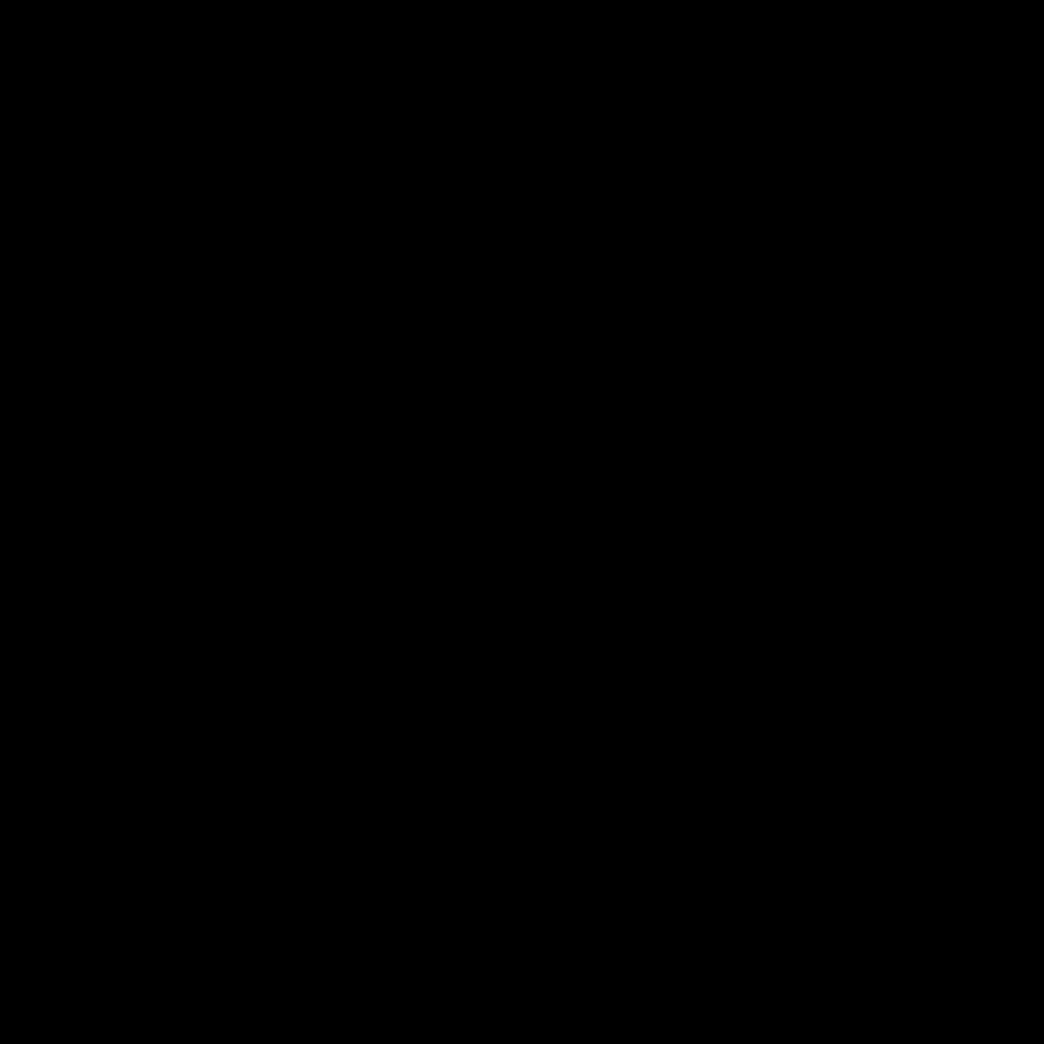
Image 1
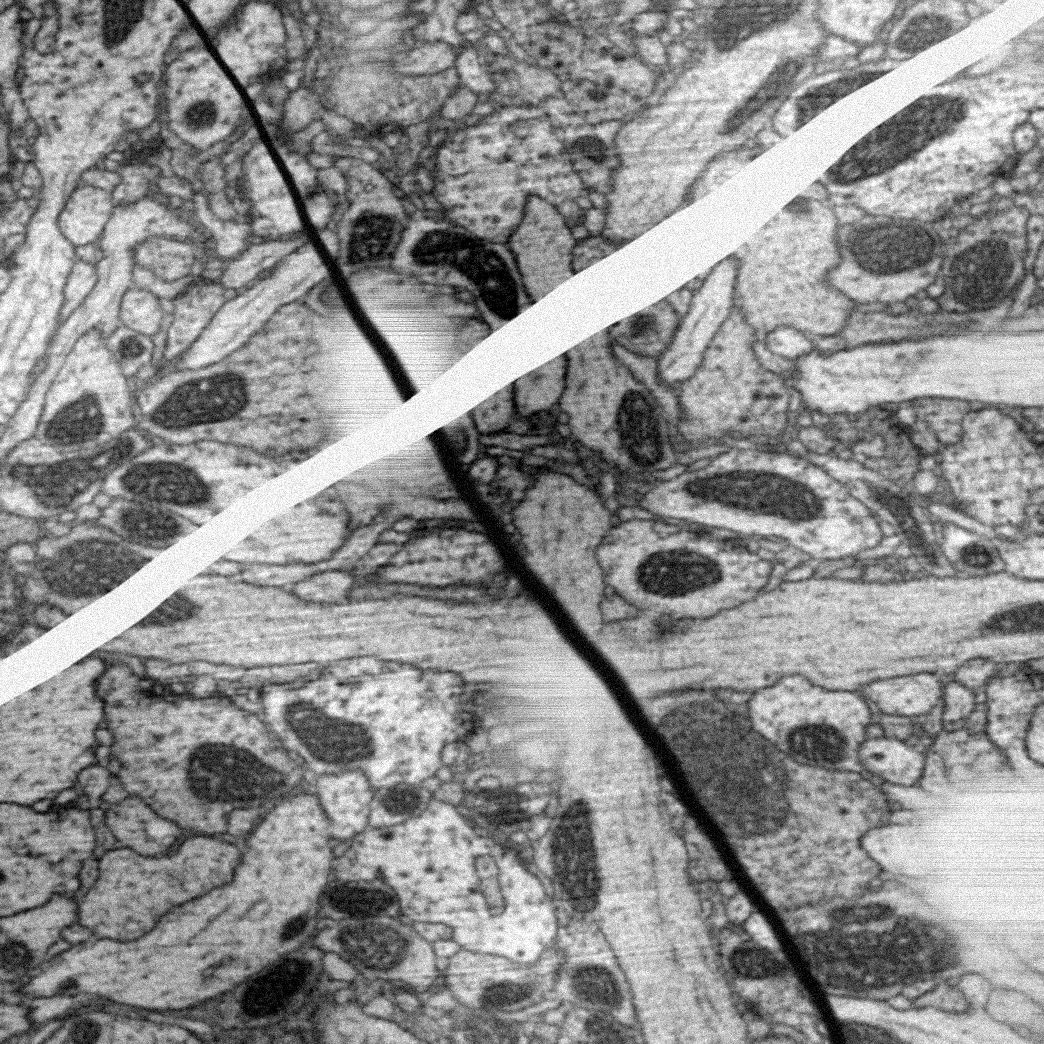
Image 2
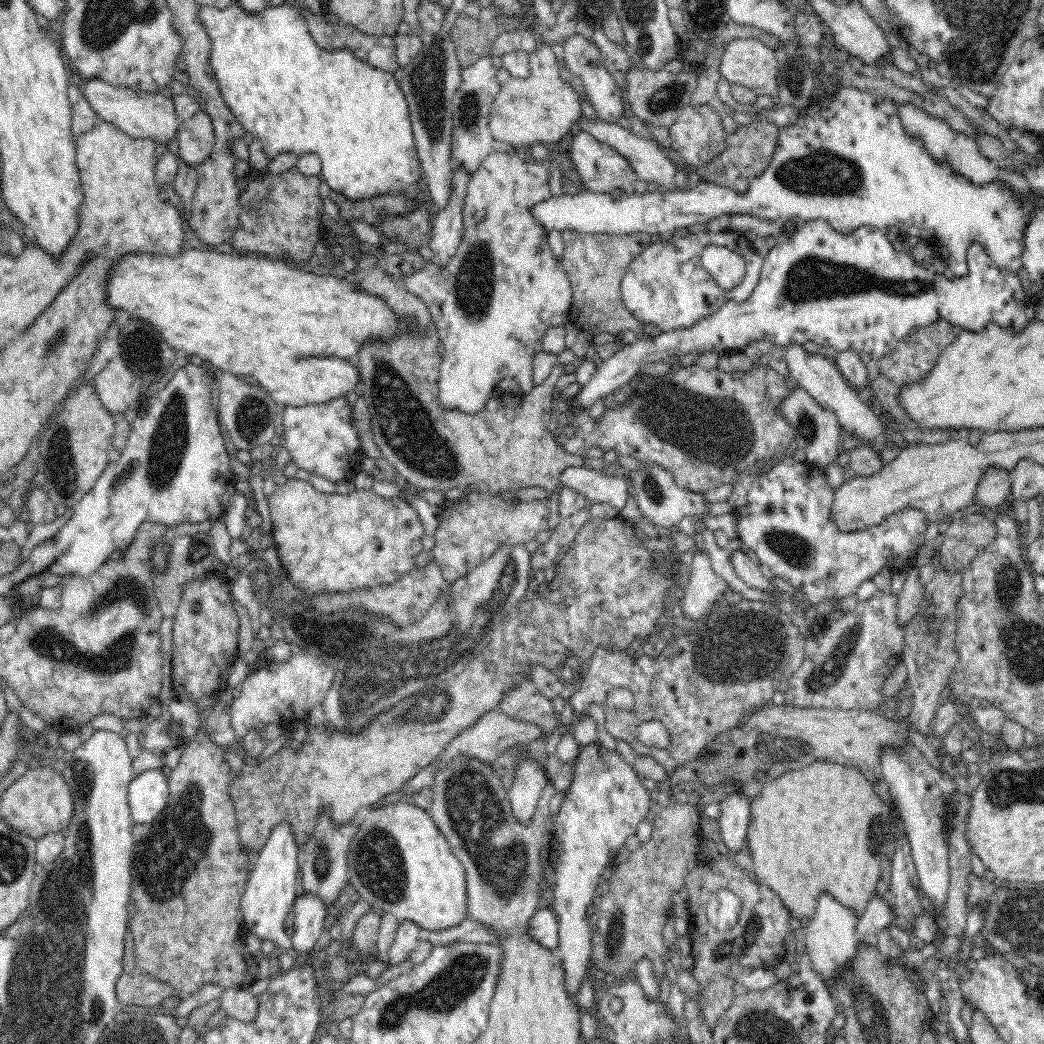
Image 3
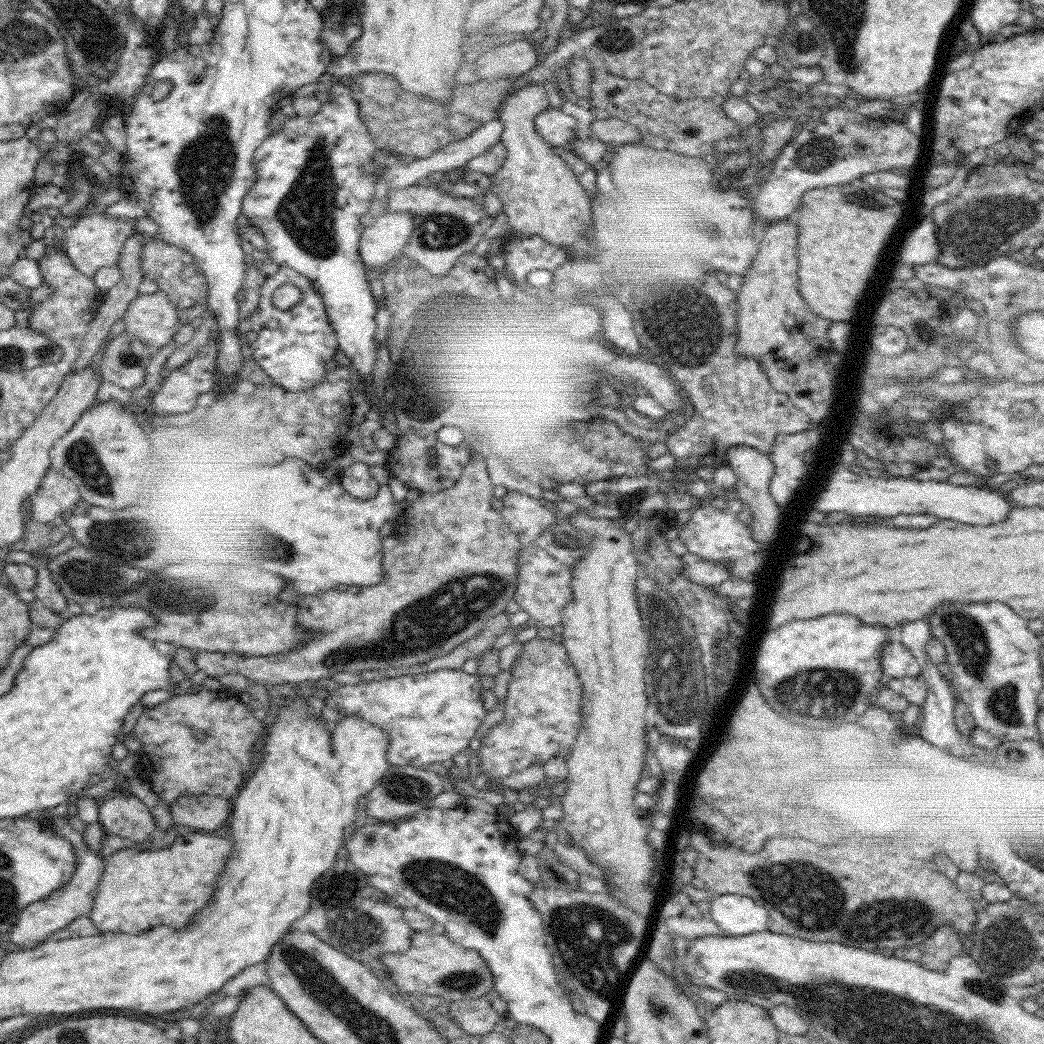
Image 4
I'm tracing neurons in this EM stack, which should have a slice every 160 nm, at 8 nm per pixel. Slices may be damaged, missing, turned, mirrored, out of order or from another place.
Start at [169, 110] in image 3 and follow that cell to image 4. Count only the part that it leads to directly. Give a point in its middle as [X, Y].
[37, 922]

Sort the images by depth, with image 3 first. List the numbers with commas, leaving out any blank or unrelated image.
3, 4, 2

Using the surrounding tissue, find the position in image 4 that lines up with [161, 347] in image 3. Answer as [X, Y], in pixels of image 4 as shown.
[328, 870]

